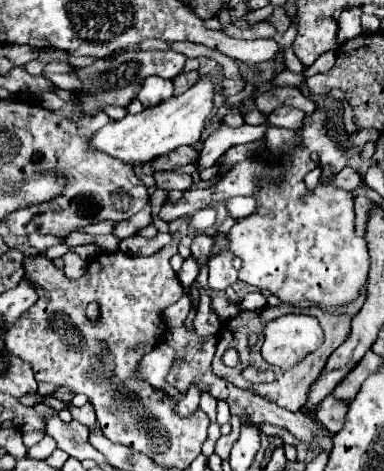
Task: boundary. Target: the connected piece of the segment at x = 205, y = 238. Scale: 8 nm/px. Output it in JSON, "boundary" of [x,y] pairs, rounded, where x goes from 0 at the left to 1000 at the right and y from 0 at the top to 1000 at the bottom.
{"boundary":[[[516,495],[500,512],[500,546],[536,546],[542,541],[542,524],[557,520],[557,507],[547,499],[531,499],[531,495]]]}

